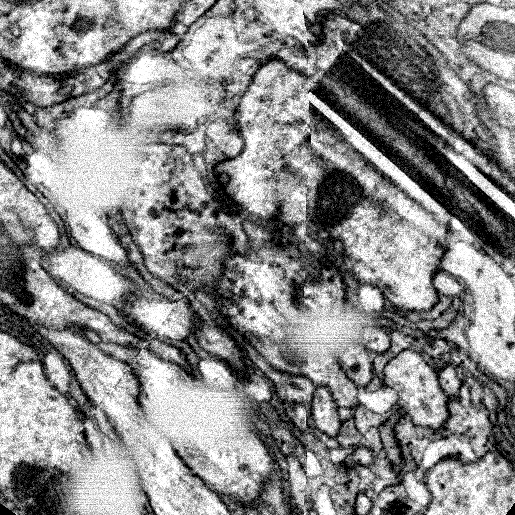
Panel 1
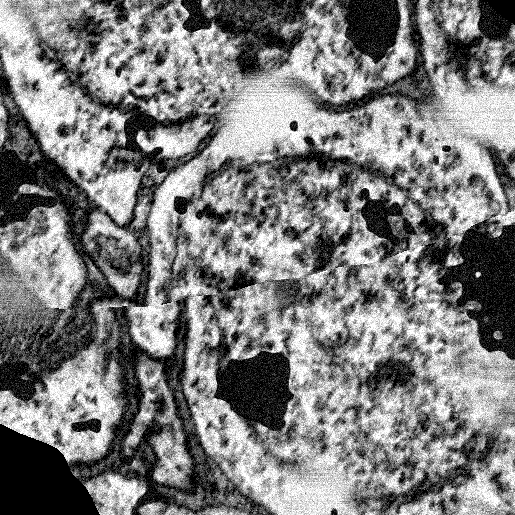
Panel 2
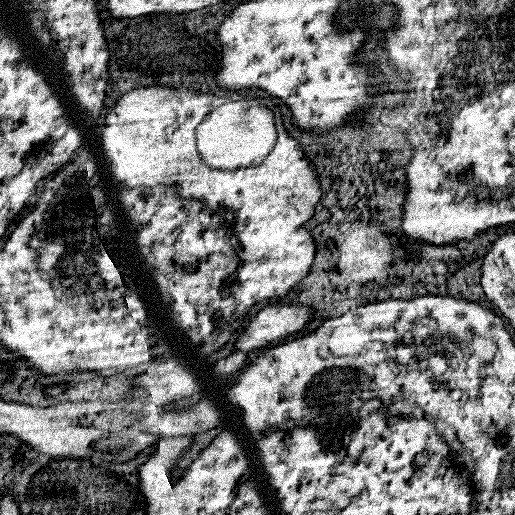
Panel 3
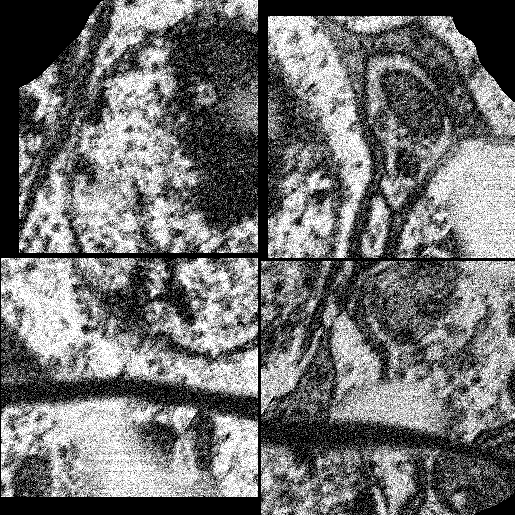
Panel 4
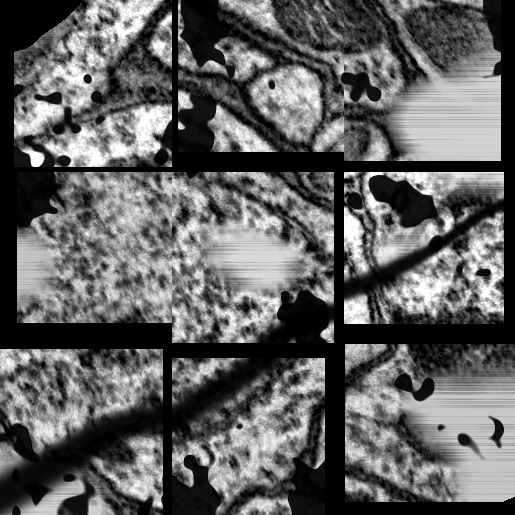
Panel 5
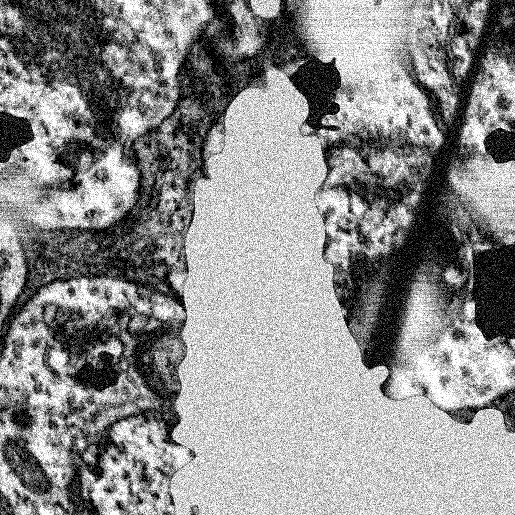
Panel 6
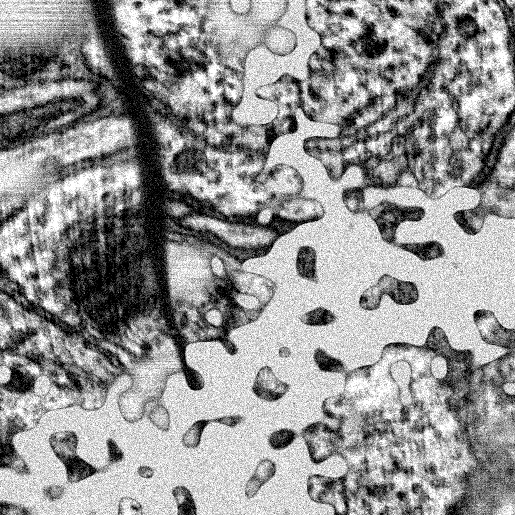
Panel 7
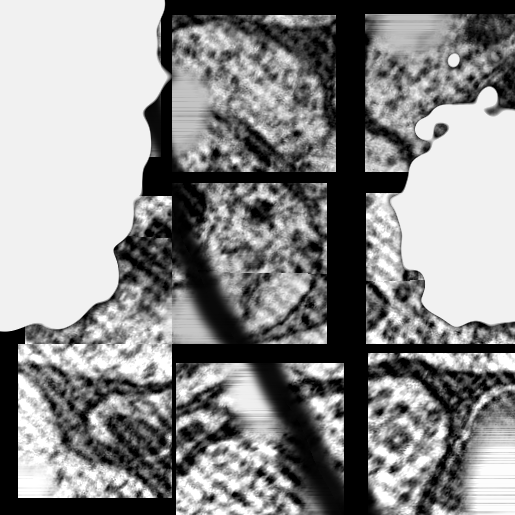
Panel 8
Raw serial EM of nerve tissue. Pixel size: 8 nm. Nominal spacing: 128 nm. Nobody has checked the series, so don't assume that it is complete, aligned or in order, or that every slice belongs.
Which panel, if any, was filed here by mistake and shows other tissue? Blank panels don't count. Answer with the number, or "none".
1

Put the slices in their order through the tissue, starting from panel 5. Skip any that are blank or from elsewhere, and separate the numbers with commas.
5, 2, 8, 4, 6, 3, 7

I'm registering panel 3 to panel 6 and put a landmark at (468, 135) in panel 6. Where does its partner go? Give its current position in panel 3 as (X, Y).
(48, 104)

